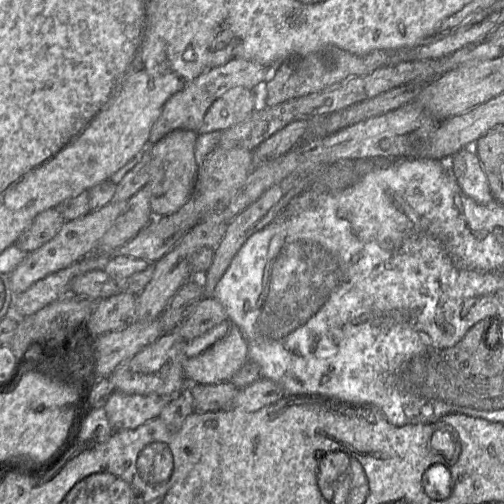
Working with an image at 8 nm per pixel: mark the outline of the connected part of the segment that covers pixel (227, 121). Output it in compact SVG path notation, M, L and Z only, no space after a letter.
M244 87L232 88L214 101L196 132L205 134L223 131L239 124L255 111L254 105L255 98L251 90Z

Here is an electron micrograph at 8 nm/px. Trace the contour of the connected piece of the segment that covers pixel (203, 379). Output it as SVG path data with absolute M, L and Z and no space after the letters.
M229 319L186 341L182 348L182 367L189 384L210 385L229 381L247 361L246 340L239 327Z

